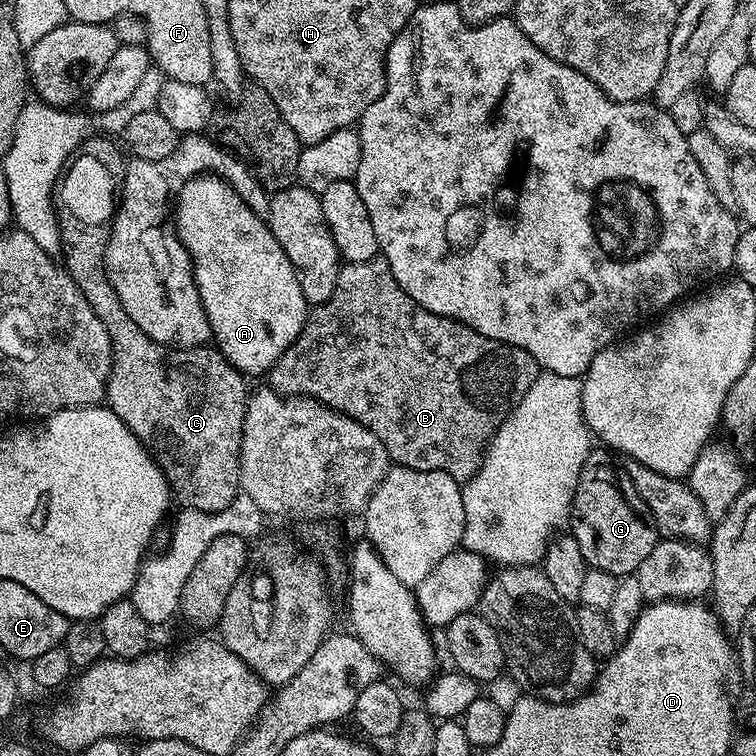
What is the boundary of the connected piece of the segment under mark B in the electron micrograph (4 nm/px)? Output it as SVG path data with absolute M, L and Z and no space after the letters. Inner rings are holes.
M377 254L366 262L341 263L334 294L330 294L330 298L326 298L326 302L315 305L309 311L304 329L300 331L296 341L280 355L278 362L272 367L272 371L267 373L266 380L271 388L282 396L307 396L336 412L344 412L362 426L369 428L374 434L378 434L378 442L382 442L382 446L386 446L388 459L393 465L427 472L445 472L450 474L450 478L467 482L474 478L474 474L478 474L484 461L484 451L488 449L492 435L496 433L498 426L502 426L502 422L514 410L516 403L530 390L530 386L534 386L537 375L536 360L530 354L526 354L526 350L515 348L513 344L503 344L486 338L482 334L478 334L478 330L474 330L462 322L439 316L418 306L418 302L414 302L414 298L410 298L410 294L406 294L406 290L402 290L402 286L398 286L390 266L384 261L383 256Z

